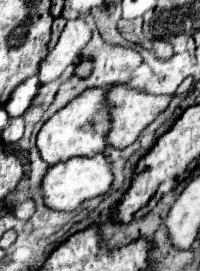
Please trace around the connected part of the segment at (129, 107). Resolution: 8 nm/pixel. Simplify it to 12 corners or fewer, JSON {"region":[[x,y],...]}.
{"region":[[107,90],[107,146],[121,150],[167,108],[169,96]]}

